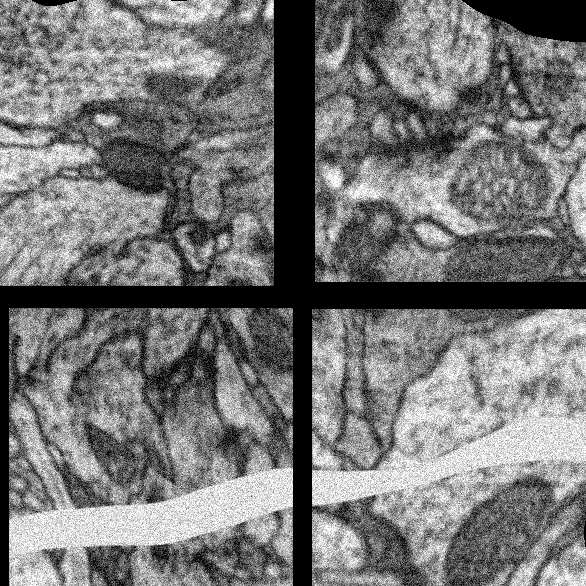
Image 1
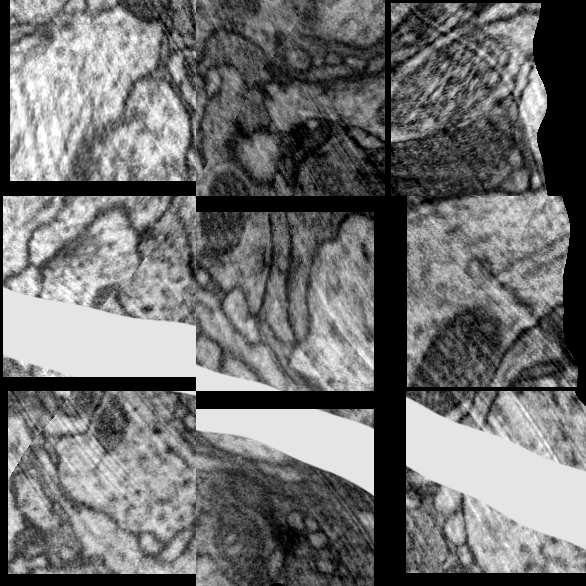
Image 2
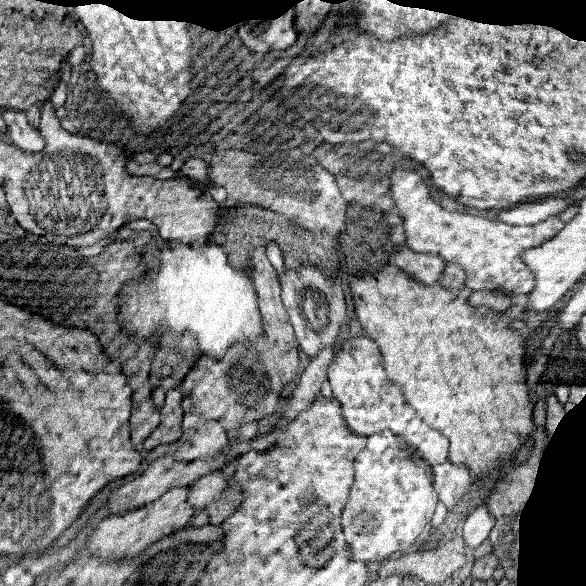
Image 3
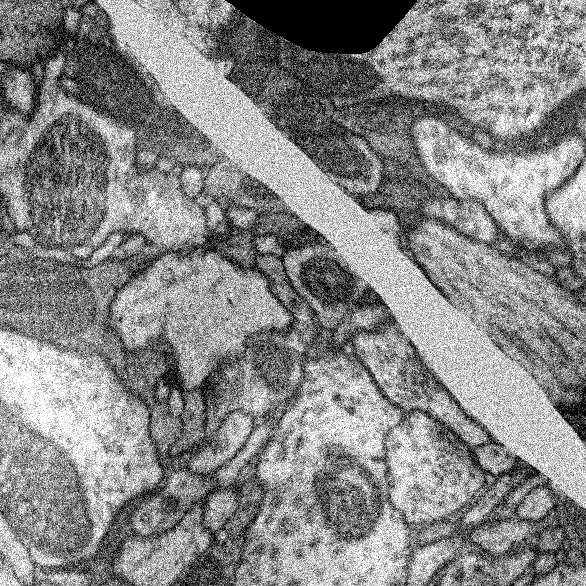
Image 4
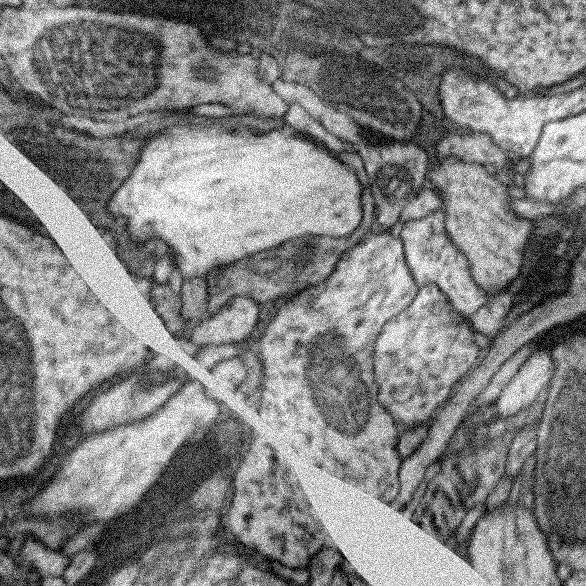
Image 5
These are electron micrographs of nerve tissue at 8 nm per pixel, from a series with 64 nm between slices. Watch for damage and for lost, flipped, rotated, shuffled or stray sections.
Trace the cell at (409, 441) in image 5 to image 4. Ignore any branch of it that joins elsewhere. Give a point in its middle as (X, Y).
(430, 535)

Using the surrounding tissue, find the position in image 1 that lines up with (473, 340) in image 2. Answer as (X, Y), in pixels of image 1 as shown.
(532, 494)

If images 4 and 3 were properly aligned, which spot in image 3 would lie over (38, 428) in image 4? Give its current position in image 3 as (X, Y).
(15, 395)

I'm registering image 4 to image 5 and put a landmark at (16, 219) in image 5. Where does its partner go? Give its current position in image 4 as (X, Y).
(23, 335)

